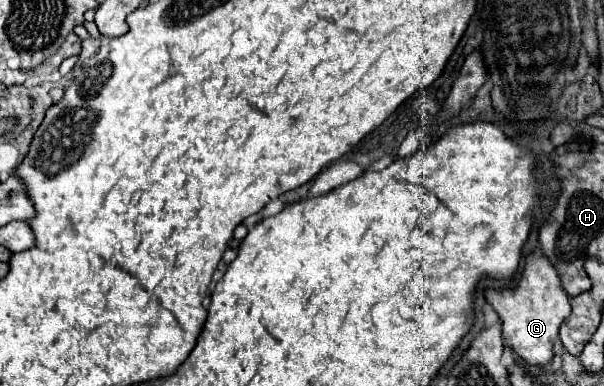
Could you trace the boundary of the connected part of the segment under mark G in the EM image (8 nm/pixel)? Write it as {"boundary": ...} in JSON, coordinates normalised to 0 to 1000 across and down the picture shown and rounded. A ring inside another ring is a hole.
{"boundary":[[[876,661],[873,692],[849,749],[816,749],[803,754],[806,785],[823,806],[833,832],[833,868],[843,899],[876,946],[906,951],[916,935],[916,894],[925,868],[929,837],[942,821],[945,790],[942,764],[932,754],[925,712],[906,666]]]}

